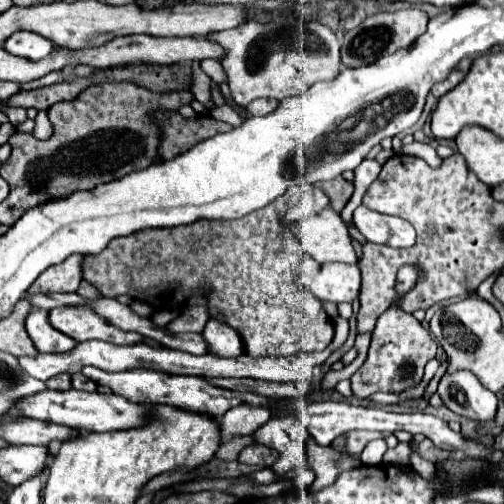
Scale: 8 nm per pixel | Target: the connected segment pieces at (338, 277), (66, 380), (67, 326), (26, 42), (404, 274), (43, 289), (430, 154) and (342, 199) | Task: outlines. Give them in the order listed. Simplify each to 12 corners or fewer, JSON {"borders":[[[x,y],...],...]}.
{"borders":[[[320,265],[310,291],[322,301],[352,303],[360,269]],[[62,373],[46,381],[48,389],[72,389],[70,375]],[[86,305],[50,311],[54,329],[76,343],[98,339],[114,345],[142,341],[98,317]],[[18,31],[4,49],[12,55],[42,59],[54,43],[38,33]],[[410,265],[398,273],[398,293],[410,291],[416,283],[416,273]],[[82,255],[48,267],[28,293],[74,293]],[[428,143],[404,145],[404,155],[420,157],[430,167],[440,167],[442,159]],[[344,177],[320,183],[316,187],[328,195],[336,213],[344,209],[354,185]]]}

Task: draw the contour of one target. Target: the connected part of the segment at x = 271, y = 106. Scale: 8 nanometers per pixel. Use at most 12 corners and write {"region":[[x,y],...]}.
{"region":[[258,99],[246,109],[250,115],[268,115],[278,101]]}

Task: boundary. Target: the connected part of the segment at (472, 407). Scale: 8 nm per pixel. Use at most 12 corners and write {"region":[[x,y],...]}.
{"region":[[468,371],[444,373],[438,395],[450,411],[496,417],[498,397]]}

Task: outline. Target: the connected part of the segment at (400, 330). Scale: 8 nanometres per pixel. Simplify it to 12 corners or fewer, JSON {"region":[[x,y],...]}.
{"region":[[392,307],[378,317],[358,399],[416,385],[436,355],[430,333]]}

